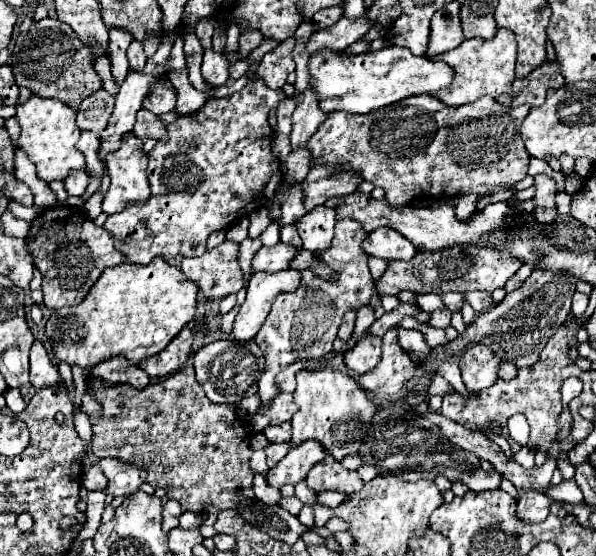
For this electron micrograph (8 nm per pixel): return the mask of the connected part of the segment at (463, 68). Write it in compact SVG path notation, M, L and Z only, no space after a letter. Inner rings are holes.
M497 29L497 35L493 39L465 39L461 45L457 45L451 51L445 51L433 59L445 61L455 69L455 79L449 89L437 93L435 97L443 101L445 105L459 107L465 103L473 103L481 95L499 97L503 93L513 93L513 79L515 79L515 55L517 55L517 41L509 29Z

